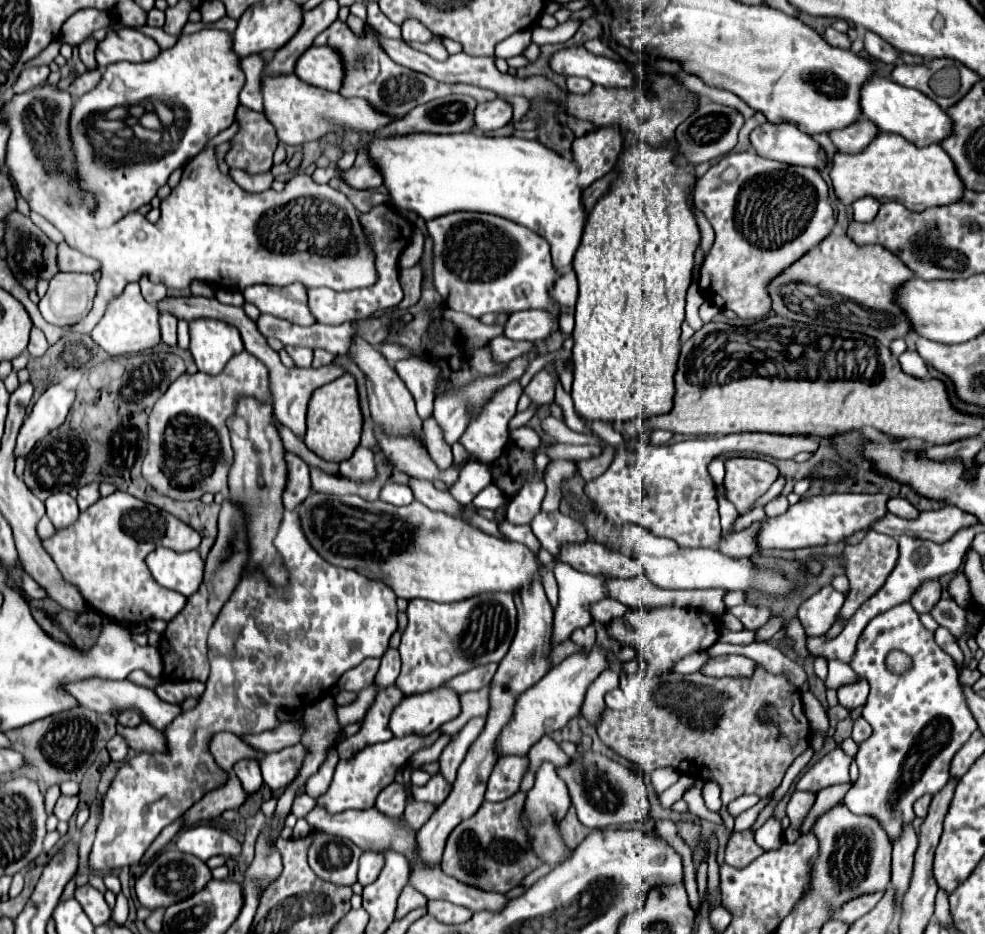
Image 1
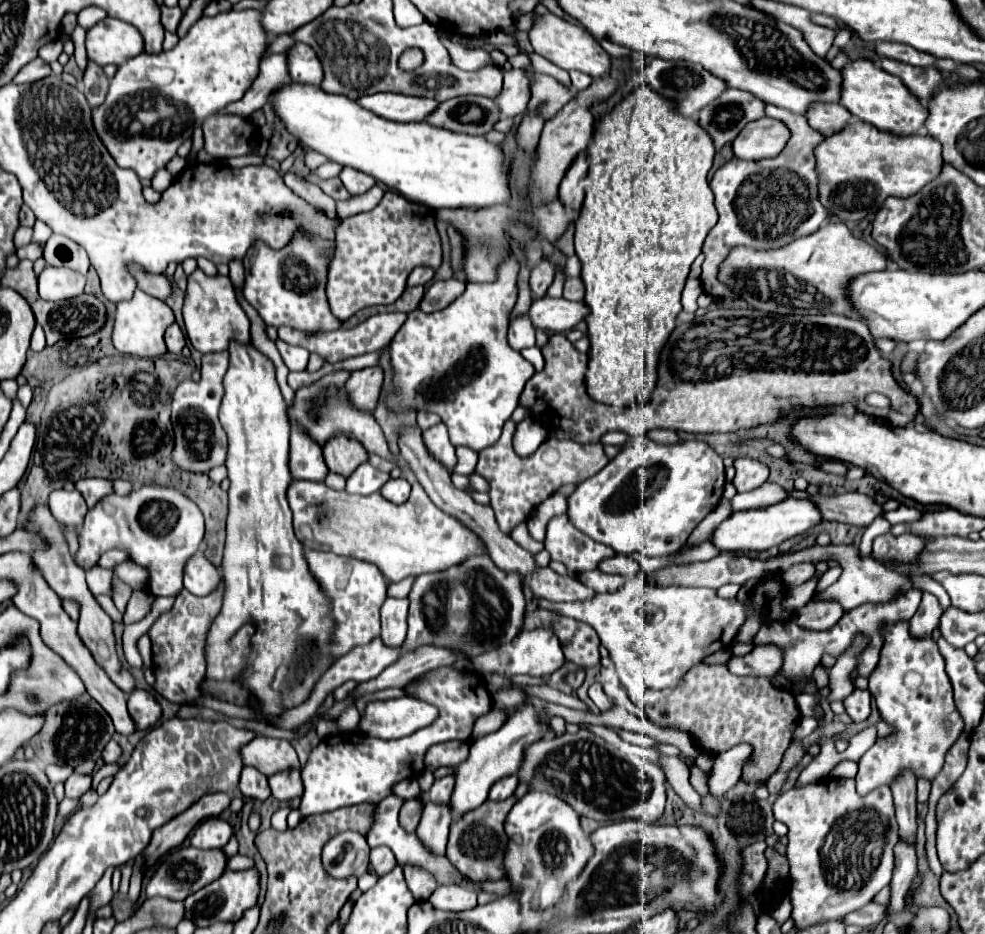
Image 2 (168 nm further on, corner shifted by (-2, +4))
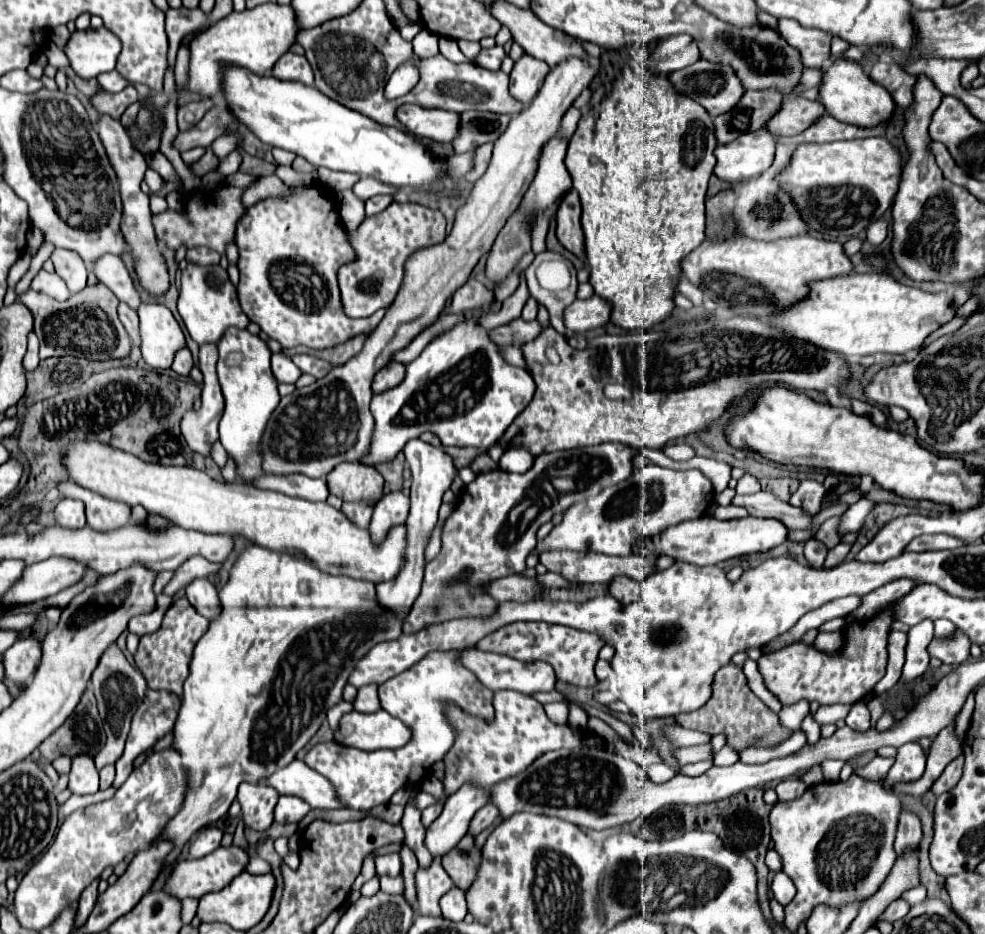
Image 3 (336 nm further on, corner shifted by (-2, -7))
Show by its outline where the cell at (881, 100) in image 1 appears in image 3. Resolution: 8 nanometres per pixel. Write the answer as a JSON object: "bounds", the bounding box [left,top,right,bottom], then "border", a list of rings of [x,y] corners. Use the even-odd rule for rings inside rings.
{"bounds":[819,59,895,127],"border":[[[837,59],[827,69],[823,69],[819,99],[829,115],[859,127],[871,127],[875,123],[889,121],[895,111],[895,101],[887,95],[887,91],[883,91],[877,83],[871,83],[871,77],[861,69],[861,65],[849,59]]]}

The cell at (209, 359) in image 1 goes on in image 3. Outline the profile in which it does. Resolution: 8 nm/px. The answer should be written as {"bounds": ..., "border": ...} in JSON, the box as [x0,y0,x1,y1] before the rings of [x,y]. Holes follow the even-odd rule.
{"bounds":[177,263,249,345],"border":[[[189,263],[183,269],[177,309],[179,309],[179,315],[181,315],[189,335],[199,345],[201,343],[217,343],[221,339],[221,335],[225,333],[225,329],[231,325],[235,325],[239,329],[245,329],[249,325],[247,315],[239,307],[235,285],[231,283],[227,271],[221,265]]]}

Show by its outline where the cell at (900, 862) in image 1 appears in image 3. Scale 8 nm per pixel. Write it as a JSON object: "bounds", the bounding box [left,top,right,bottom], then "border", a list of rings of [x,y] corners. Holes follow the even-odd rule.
{"bounds":[883,743,927,791],"border":[[[905,743],[903,747],[897,749],[895,763],[887,773],[883,787],[887,791],[891,791],[893,783],[905,783],[905,781],[921,779],[921,775],[925,771],[925,761],[927,761],[927,753],[921,749],[919,743]]]}

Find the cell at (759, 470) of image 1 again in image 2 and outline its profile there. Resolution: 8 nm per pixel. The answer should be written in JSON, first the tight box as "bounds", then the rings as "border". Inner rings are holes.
{"bounds":[733,458,769,494],"border":[[[737,458],[735,470],[737,472],[733,478],[733,486],[737,488],[737,494],[759,488],[769,478],[769,466],[761,460],[753,460],[753,458]]]}

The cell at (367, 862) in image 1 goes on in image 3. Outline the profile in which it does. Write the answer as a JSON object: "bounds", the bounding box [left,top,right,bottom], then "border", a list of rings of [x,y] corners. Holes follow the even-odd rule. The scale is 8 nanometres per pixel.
{"bounds":[375,853,401,877],"border":[[[389,853],[389,855],[377,857],[375,859],[375,869],[377,869],[377,875],[397,877],[401,873],[401,857],[399,857],[399,853]]]}

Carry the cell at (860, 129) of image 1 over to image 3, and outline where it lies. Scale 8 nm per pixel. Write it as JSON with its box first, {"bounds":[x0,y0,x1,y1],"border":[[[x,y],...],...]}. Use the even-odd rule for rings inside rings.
{"bounds":[765,97,825,137],"border":[[[785,97],[779,111],[767,121],[765,127],[773,137],[789,137],[805,131],[823,113],[825,107],[819,101],[807,101],[803,97]]]}

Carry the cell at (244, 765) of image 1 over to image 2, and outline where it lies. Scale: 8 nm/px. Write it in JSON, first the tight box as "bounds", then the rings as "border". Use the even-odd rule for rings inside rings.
{"bounds":[239,766,271,800],"border":[[[245,766],[243,768],[239,788],[241,788],[243,796],[247,796],[247,798],[265,800],[265,798],[271,796],[271,790],[269,790],[269,784],[267,784],[267,776],[261,774],[259,770],[255,770],[253,766]]]}

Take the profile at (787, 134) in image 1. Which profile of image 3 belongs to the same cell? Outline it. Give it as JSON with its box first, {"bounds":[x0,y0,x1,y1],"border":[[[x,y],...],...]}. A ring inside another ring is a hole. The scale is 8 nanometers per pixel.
{"bounds":[713,129,775,183],"border":[[[759,129],[755,133],[743,133],[731,143],[717,145],[715,157],[717,157],[717,163],[713,169],[715,177],[719,177],[725,183],[747,181],[751,177],[759,177],[763,171],[767,171],[771,167],[773,157],[775,157],[775,139],[771,133],[767,133],[767,129]]]}

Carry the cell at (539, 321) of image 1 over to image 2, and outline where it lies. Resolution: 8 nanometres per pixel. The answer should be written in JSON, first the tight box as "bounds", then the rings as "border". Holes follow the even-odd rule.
{"bounds":[527,296,587,334],"border":[[[543,296],[535,300],[527,312],[535,330],[545,330],[549,334],[569,332],[573,330],[587,314],[587,306],[583,302],[569,302],[565,298],[549,298]]]}

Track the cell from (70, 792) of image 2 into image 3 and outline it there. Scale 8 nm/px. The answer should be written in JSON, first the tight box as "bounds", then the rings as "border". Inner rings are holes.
{"bounds":[69,753,99,795],"border":[[[91,753],[75,755],[69,771],[69,789],[75,795],[99,791],[99,771],[95,769],[95,759]]]}

